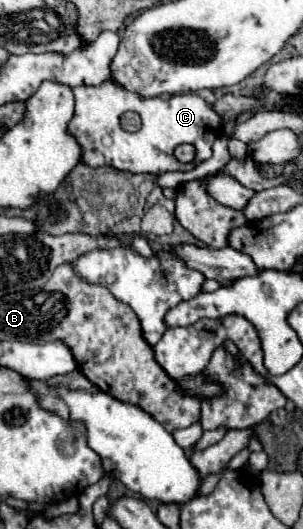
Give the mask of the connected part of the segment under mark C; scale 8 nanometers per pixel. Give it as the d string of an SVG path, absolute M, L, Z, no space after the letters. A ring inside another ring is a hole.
M104 82L102 86L76 86L74 90L74 116L70 120L70 134L76 138L76 142L82 146L82 164L86 166L112 166L116 170L126 170L134 174L164 174L174 170L192 170L196 164L208 160L212 156L212 142L216 140L218 132L222 132L222 118L196 94L164 94L156 98L140 98L134 92L128 92L120 88L114 82ZM124 112L136 112L142 118L142 128L138 132L126 132L120 126L120 114ZM178 144L192 144L196 150L196 158L190 164L182 164L174 158L174 148Z

